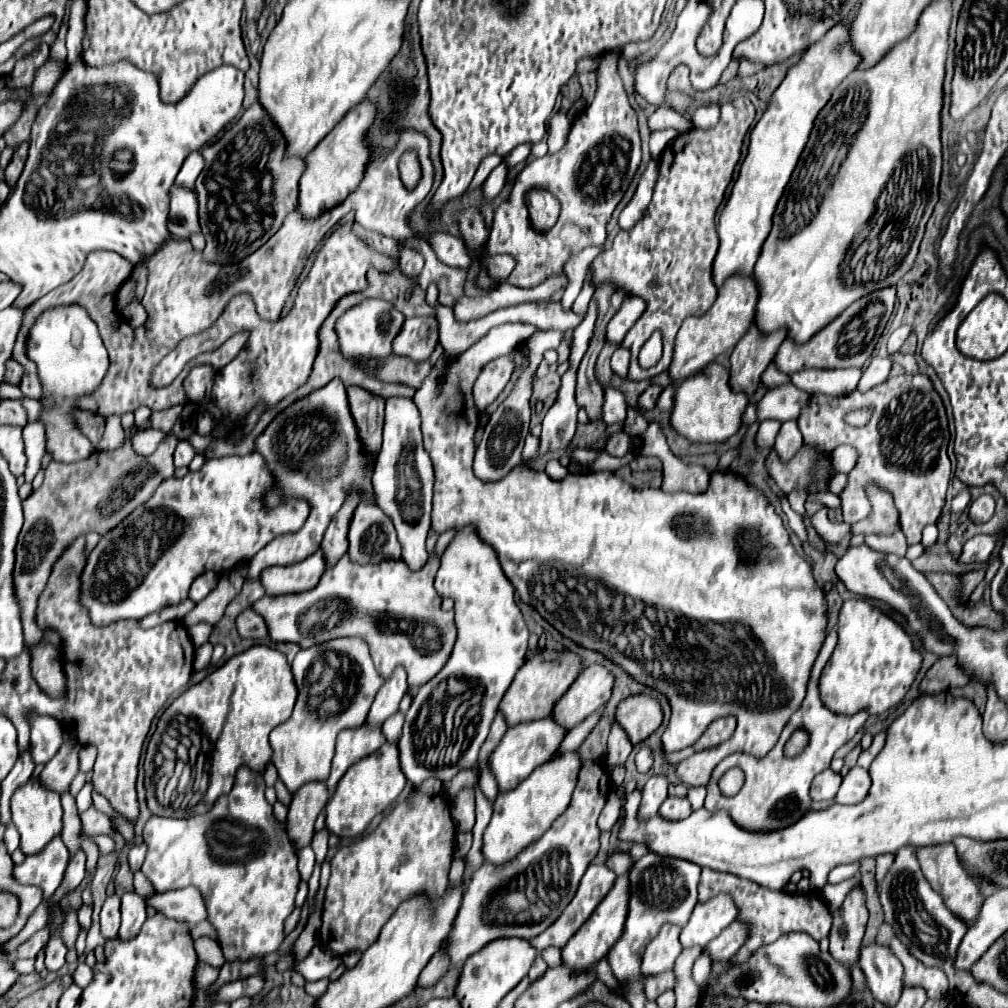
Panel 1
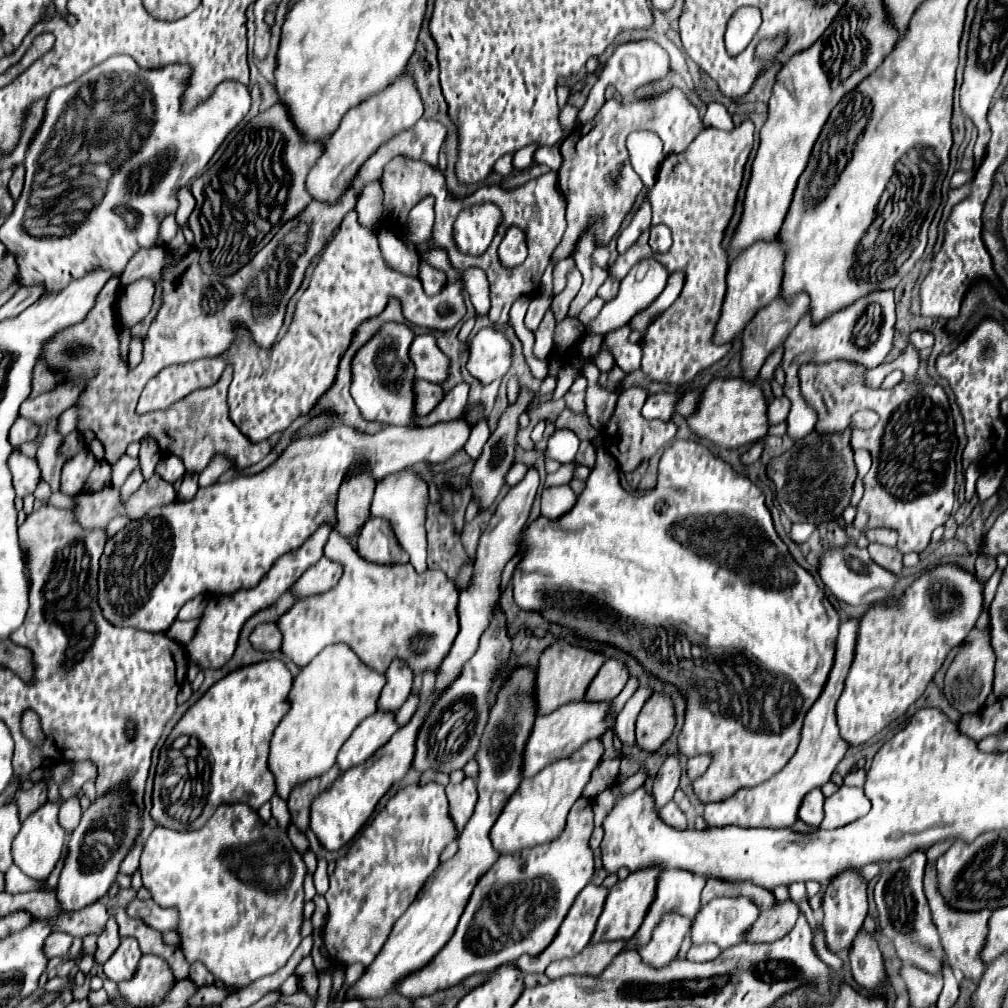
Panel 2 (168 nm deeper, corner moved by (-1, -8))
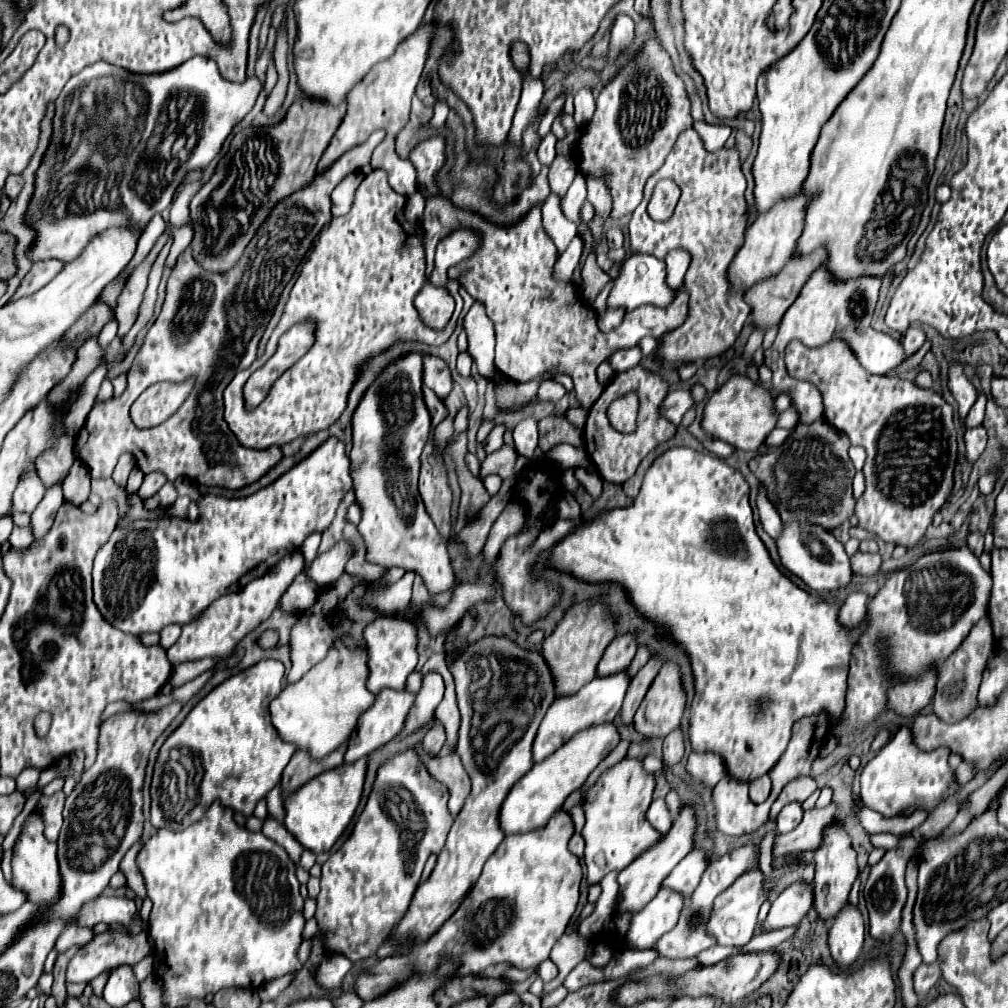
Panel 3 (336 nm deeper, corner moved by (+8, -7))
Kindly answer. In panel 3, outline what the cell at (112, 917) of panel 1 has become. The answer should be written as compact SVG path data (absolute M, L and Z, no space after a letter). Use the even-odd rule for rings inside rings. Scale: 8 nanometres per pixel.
M104 931L100 935L94 935L92 941L84 947L78 949L78 953L72 957L68 971L66 971L66 981L76 981L76 983L88 983L90 979L98 977L100 973L116 967L116 963L130 963L136 965L138 961L142 961L144 957L152 955L154 951L154 939L148 933L140 933L140 935L126 935L120 931Z

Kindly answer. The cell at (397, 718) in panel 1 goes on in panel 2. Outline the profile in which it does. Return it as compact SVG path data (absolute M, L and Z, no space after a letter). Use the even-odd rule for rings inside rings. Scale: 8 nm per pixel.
M413 690L407 698L407 702L397 710L397 724L399 726L405 726L409 722L409 718L413 716L413 712L417 710L417 704L419 704L419 690Z

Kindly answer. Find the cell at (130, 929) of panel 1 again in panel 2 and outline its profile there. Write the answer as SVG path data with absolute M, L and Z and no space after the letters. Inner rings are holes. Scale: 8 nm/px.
M123 938L117 952L109 958L107 964L103 964L103 974L113 982L129 980L135 974L139 956L141 956L141 950L135 938Z

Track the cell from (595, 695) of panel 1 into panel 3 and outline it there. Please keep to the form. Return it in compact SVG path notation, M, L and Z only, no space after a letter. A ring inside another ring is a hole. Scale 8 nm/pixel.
M630 635L624 637L616 637L604 651L596 675L598 677L608 677L608 675L616 675L620 671L626 671L626 667L630 665L630 661L636 655L636 643Z

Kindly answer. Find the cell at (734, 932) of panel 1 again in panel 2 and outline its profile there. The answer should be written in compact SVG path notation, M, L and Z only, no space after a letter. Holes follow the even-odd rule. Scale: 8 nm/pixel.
M775 900L775 908L761 912L753 928L747 932L749 942L775 942L783 938L795 926L799 918L799 906L793 900Z

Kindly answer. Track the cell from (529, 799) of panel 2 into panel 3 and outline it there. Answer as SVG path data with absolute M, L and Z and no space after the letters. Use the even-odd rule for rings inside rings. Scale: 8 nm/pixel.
M604 723L598 727L590 727L586 731L580 731L568 743L564 743L558 751L554 751L554 755L550 755L542 763L534 763L534 767L522 779L516 781L506 801L502 803L500 829L504 831L504 835L520 835L520 833L530 833L544 827L550 821L550 817L564 805L566 797L572 791L582 787L582 783L596 769L596 765L618 743L620 743L620 737L616 727L612 723Z

